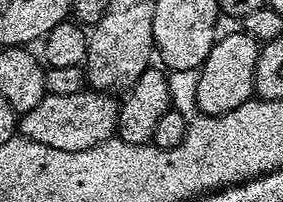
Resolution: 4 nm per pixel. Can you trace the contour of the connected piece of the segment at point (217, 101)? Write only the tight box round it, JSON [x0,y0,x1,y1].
[195,32,260,116]

